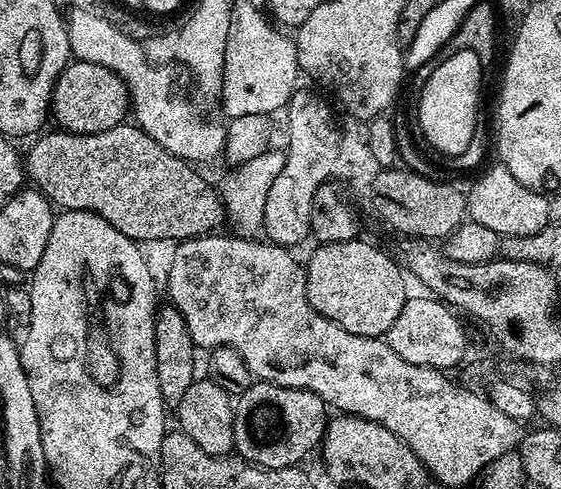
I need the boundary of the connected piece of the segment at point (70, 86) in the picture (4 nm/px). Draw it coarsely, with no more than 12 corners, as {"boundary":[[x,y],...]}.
{"boundary":[[70,60],[51,117],[66,133],[122,124],[129,86],[115,71]]}

